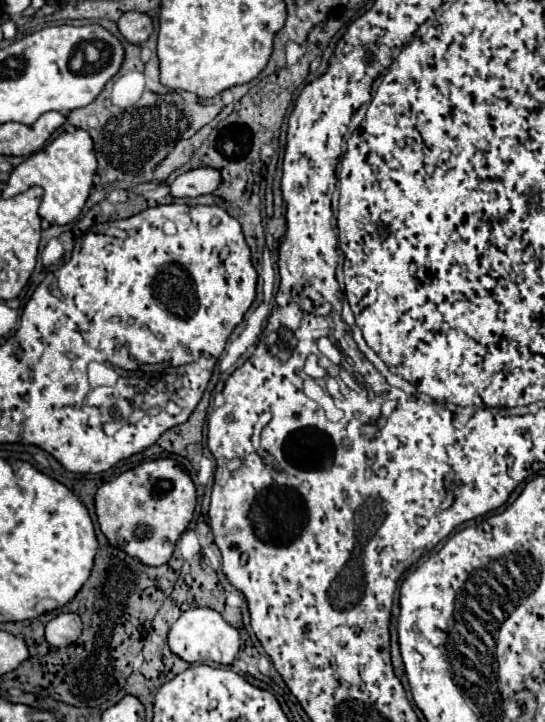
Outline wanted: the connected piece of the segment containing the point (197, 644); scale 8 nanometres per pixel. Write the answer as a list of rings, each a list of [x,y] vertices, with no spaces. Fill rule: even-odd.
[[[193,608],[181,614],[181,618],[169,630],[169,648],[181,660],[195,664],[195,662],[217,662],[217,664],[231,664],[239,652],[239,632],[227,624],[219,612],[211,608]]]

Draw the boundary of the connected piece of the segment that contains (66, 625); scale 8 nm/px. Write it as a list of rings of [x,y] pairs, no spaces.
[[[59,614],[45,626],[45,640],[55,646],[69,646],[81,634],[81,618],[77,614]]]

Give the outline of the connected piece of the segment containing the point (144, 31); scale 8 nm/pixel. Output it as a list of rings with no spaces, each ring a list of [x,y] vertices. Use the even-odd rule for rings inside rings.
[[[125,12],[117,20],[117,26],[129,44],[143,44],[149,38],[149,34],[153,32],[151,18],[141,12]]]

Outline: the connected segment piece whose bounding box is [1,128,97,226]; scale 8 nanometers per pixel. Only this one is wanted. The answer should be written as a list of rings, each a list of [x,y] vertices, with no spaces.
[[[71,130],[59,134],[55,140],[51,140],[45,148],[31,154],[27,160],[23,160],[9,176],[1,196],[11,198],[15,194],[25,192],[29,186],[41,186],[45,190],[39,216],[47,220],[49,224],[69,224],[75,220],[85,206],[85,200],[89,196],[89,190],[93,186],[93,176],[97,172],[97,158],[93,154],[93,140],[87,130]]]

